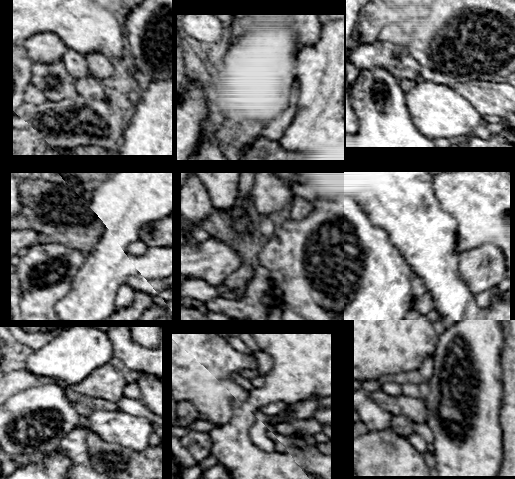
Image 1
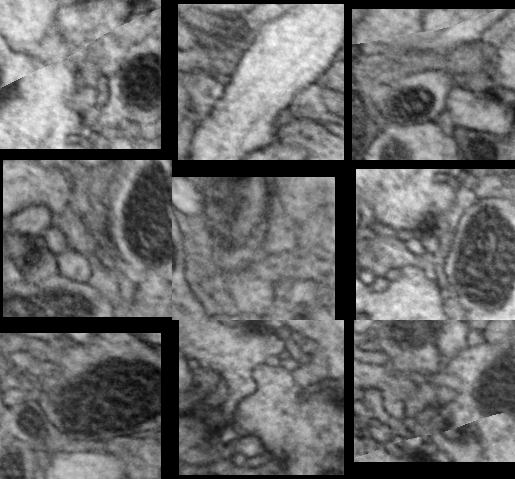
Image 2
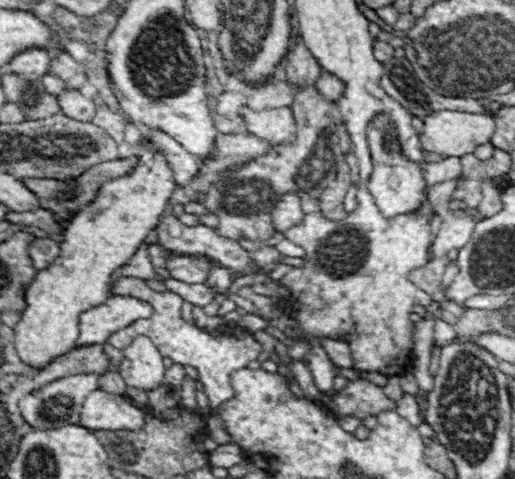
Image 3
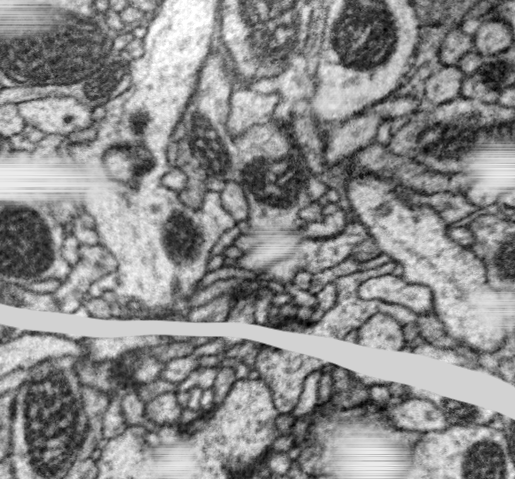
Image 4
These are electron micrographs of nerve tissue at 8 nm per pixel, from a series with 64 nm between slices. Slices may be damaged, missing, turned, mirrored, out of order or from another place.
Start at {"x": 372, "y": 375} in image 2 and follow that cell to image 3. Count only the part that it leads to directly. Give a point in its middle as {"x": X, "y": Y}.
{"x": 192, "y": 240}

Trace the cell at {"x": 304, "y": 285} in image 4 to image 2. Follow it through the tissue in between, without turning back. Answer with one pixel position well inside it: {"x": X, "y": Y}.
{"x": 395, "y": 406}

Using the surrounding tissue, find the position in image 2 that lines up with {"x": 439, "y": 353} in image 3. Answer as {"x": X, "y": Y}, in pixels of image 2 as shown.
{"x": 461, "y": 212}

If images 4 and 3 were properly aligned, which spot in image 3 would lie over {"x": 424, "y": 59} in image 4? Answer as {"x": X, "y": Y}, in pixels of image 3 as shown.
{"x": 97, "y": 81}

